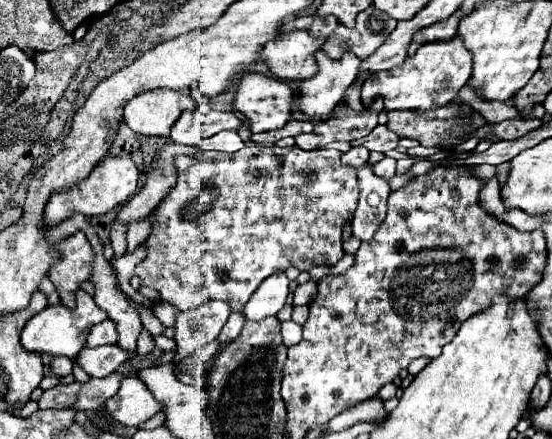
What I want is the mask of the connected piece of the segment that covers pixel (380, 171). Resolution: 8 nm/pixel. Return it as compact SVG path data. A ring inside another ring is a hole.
M383 157L377 165L373 165L373 173L375 173L377 177L383 177L383 179L389 181L389 179L395 175L395 169L397 169L395 163L397 163L397 161L391 159L391 157Z

